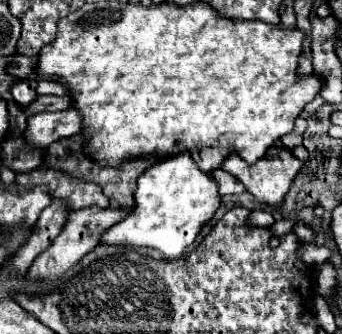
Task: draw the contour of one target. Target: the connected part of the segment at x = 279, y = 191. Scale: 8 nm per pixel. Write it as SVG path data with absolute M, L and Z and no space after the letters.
M280 143L274 145L274 147L270 147L268 153L264 155L264 159L256 161L254 165L244 163L238 155L228 155L226 161L224 161L224 165L222 165L224 171L232 173L234 177L238 177L238 179L244 183L244 187L248 189L248 193L252 193L252 197L254 197L258 203L264 203L264 205L270 205L270 207L280 207L280 205L282 205L286 193L290 191L290 187L292 187L292 183L294 183L294 179L296 179L296 175L300 173L302 167L304 167L304 163L298 161L298 159L290 153L290 149L286 149L286 147L280 145Z

